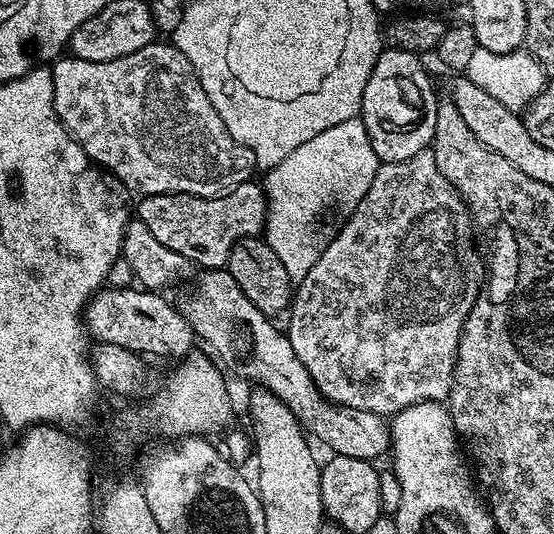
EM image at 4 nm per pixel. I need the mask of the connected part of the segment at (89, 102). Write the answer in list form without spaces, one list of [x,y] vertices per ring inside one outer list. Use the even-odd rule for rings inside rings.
[[[153,41],[141,52],[129,52],[129,56],[117,60],[94,62],[60,57],[50,69],[57,116],[95,165],[118,179],[128,191],[136,190],[136,195],[192,194],[216,198],[233,192],[233,188],[252,181],[251,173],[257,170],[253,152],[233,140],[217,108],[205,96],[193,64],[175,45],[166,46],[162,41]]]

